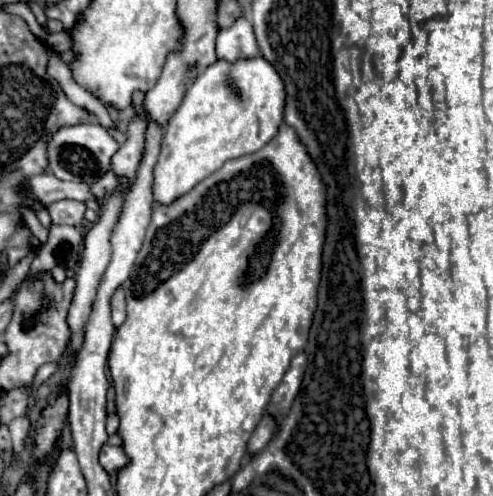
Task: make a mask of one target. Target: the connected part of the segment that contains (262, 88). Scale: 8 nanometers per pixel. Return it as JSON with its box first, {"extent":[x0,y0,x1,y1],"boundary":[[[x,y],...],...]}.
{"extent":[152,56,286,208],"boundary":[[[262,56],[250,60],[238,60],[234,64],[218,60],[212,66],[208,66],[204,72],[200,72],[196,80],[190,84],[190,88],[186,90],[182,104],[170,118],[166,132],[162,136],[160,156],[154,166],[152,206],[158,208],[158,204],[172,204],[174,200],[178,200],[178,196],[190,192],[190,188],[194,188],[200,180],[204,180],[206,176],[222,168],[226,160],[234,160],[260,150],[278,132],[278,126],[282,122],[282,112],[284,112],[284,98],[286,92],[278,72]]]}

